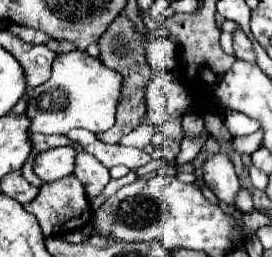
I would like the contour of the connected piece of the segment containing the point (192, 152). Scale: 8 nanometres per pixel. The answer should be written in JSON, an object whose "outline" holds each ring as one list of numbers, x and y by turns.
{"outline":[[204,135,202,139,190,139,190,137,184,137,184,139,182,139,182,145,180,145,180,153,176,155,176,167,190,163,190,161,198,155,200,147,204,145,204,139,206,139,206,135]]}

